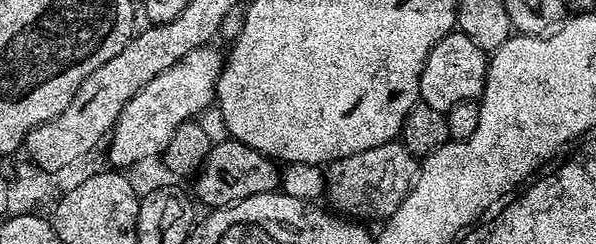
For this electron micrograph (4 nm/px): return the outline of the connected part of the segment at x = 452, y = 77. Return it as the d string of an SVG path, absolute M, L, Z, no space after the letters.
M447 33L445 39L441 39L432 47L425 59L425 67L419 80L419 101L446 114L447 110L457 103L475 101L482 97L488 60L488 54L464 33Z

